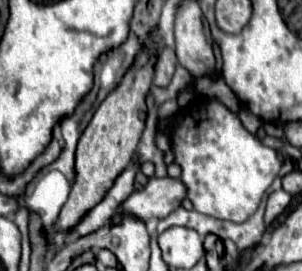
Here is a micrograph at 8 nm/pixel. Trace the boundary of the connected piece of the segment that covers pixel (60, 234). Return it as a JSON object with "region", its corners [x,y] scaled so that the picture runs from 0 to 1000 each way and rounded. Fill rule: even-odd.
{"region":[[[503,185],[503,214],[477,251],[464,258],[430,251],[411,273],[404,303],[384,317],[384,332],[371,332],[344,362],[344,376],[318,399],[298,458],[272,487],[252,546],[252,657],[232,694],[232,731],[205,760],[179,834],[146,841],[159,893],[205,908],[219,893],[219,849],[272,819],[272,790],[285,790],[285,775],[305,775],[351,723],[351,701],[364,701],[364,672],[377,672],[377,657],[391,657],[391,642],[404,642],[404,627],[437,598],[477,480],[477,443],[483,443],[477,362],[503,317],[510,199],[517,185]]]}

